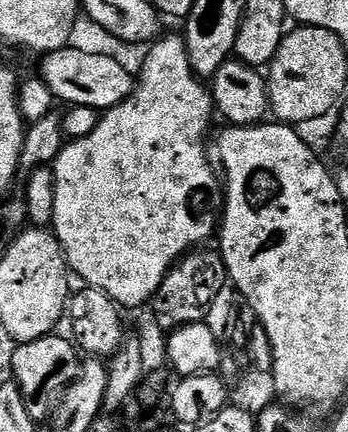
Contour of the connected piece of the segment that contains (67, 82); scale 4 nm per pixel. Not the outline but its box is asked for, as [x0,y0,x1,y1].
[40,45,136,113]

